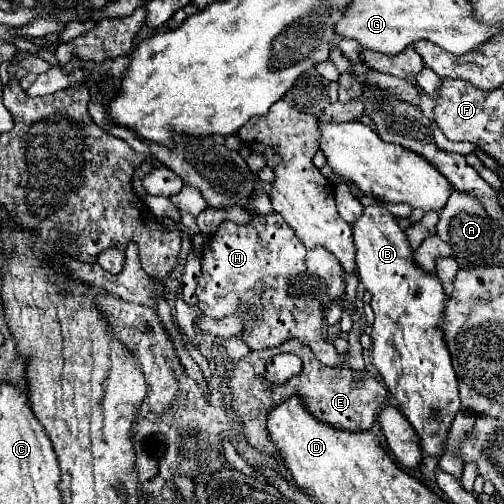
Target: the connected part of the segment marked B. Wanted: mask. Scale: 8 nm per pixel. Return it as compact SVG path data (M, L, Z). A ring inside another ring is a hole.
M381 204L365 206L351 228L357 248L357 276L373 296L373 364L391 396L401 404L403 416L417 430L421 448L431 456L441 456L451 422L461 410L457 376L451 366L443 330L439 328L445 314L443 286L435 274L415 264L415 250L405 230L399 228L397 218Z

